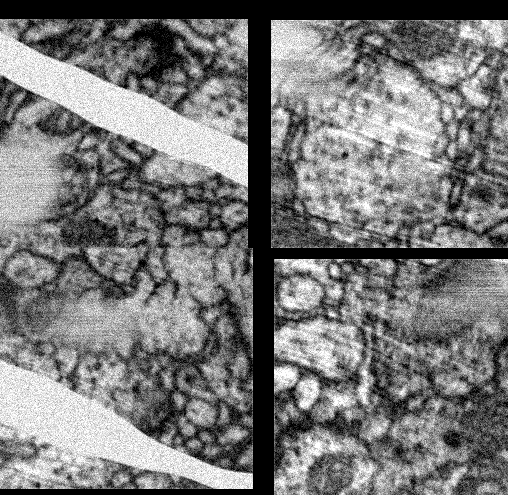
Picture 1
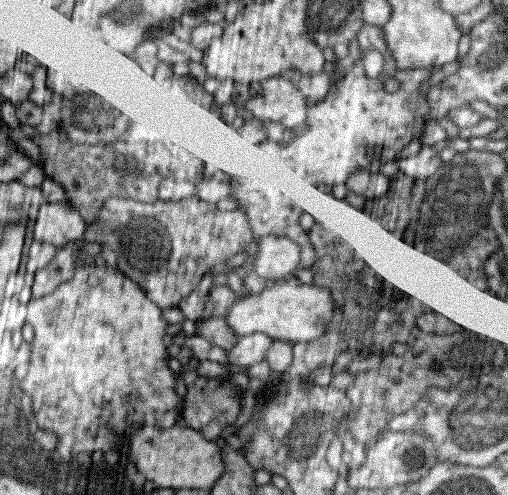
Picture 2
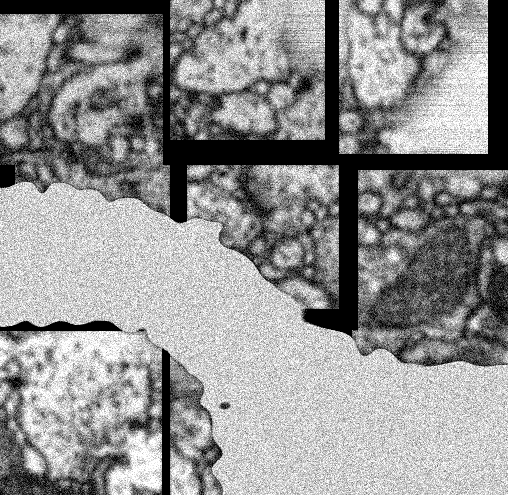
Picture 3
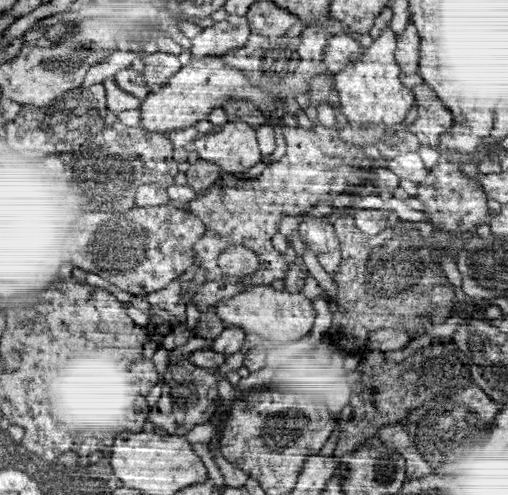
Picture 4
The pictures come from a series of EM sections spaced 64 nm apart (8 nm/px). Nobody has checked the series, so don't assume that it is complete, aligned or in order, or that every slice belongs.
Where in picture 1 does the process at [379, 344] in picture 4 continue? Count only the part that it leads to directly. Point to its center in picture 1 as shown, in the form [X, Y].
[444, 385]

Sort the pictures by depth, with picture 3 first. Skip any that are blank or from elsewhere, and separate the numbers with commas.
3, 2, 1, 4

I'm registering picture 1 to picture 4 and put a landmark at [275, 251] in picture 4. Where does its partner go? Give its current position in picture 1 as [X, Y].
[333, 281]

